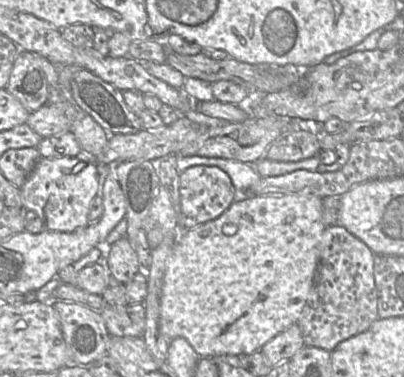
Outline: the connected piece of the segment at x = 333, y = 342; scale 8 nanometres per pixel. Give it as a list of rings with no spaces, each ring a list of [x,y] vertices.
[[[343,226],[324,230],[313,286],[296,323],[305,346],[331,352],[342,341],[366,331],[378,319],[374,258],[370,248]]]

